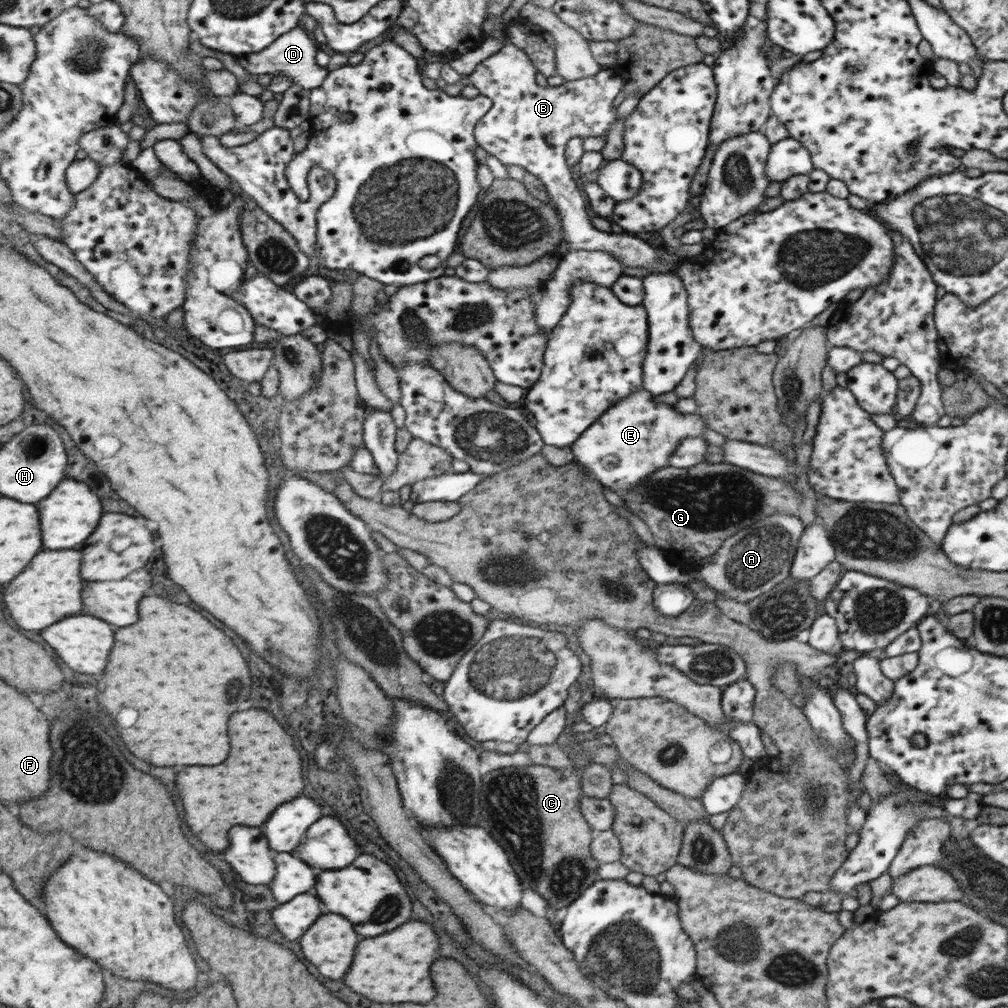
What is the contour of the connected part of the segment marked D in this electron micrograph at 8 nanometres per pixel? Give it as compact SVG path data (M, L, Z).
M299 26L282 34L273 44L270 44L261 52L243 54L236 57L239 64L254 75L271 74L272 76L288 76L291 85L295 84L301 88L312 90L319 88L326 81L326 76L330 73L327 67L321 66L317 62L319 50L315 41L316 39L313 40L303 26Z

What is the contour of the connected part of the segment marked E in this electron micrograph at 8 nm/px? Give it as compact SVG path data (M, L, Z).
M643 388L637 392L632 392L629 396L616 402L611 408L607 408L593 424L572 442L573 446L570 446L574 454L574 460L589 469L590 473L602 485L605 485L617 494L619 491L622 493L631 491L641 481L646 481L657 469L665 468L669 465L669 458L675 453L676 446L685 437L699 437L701 432L709 429L708 424L705 424L705 420L700 418L699 414L677 413L673 409L673 405L658 403L654 400L654 397L656 395Z

